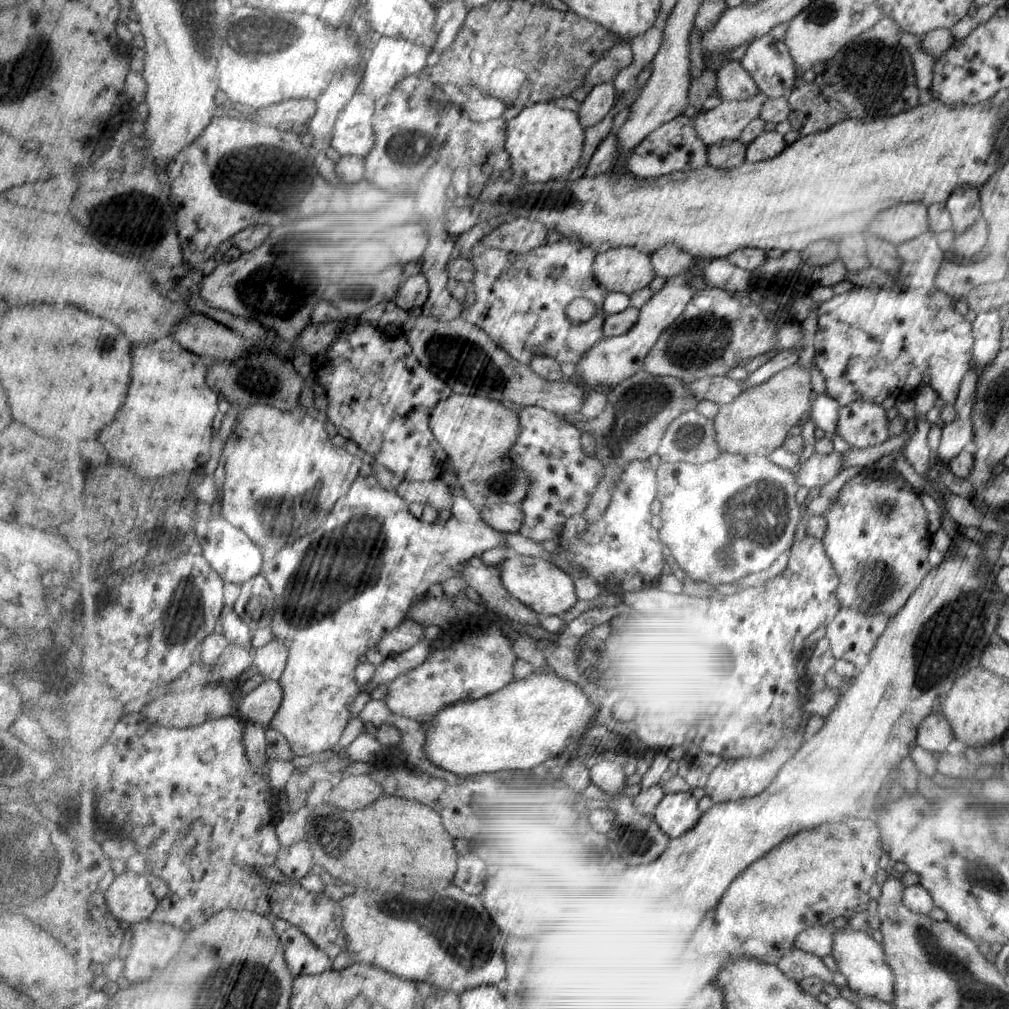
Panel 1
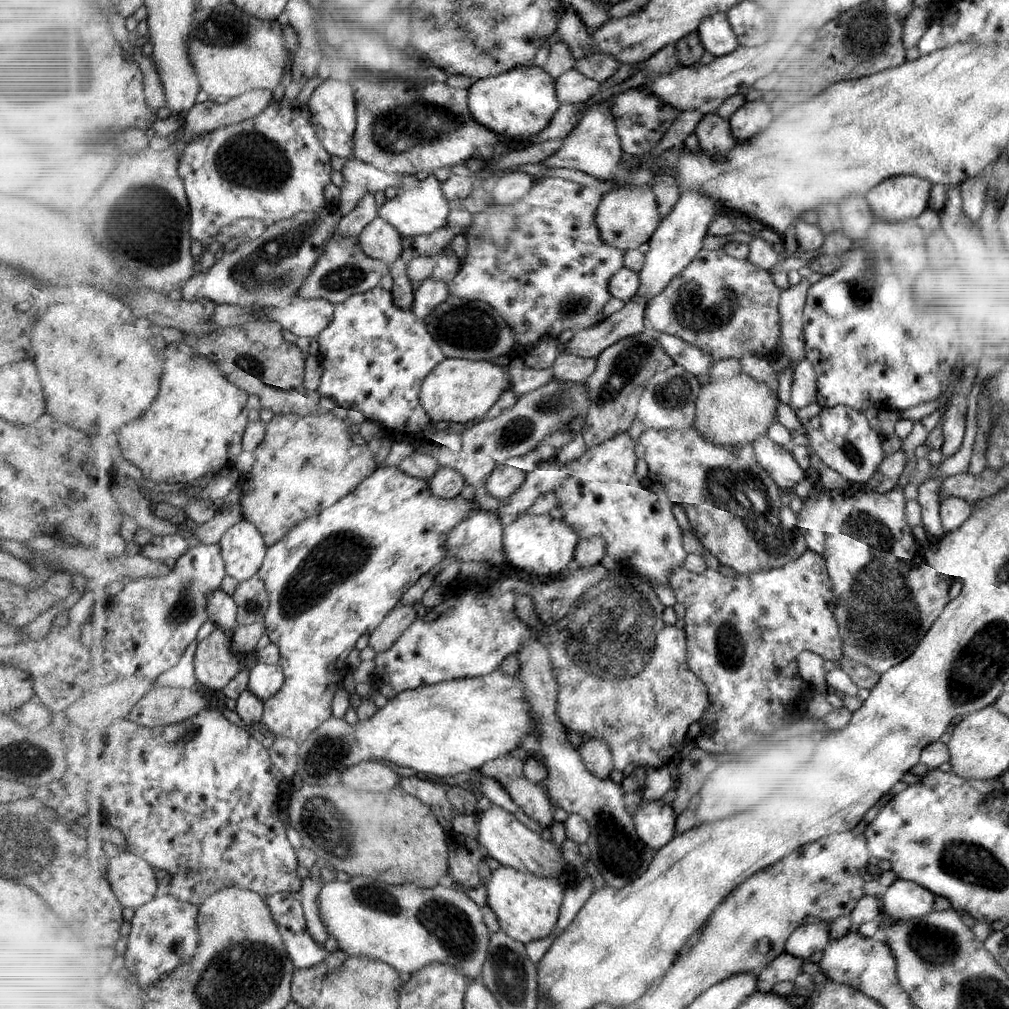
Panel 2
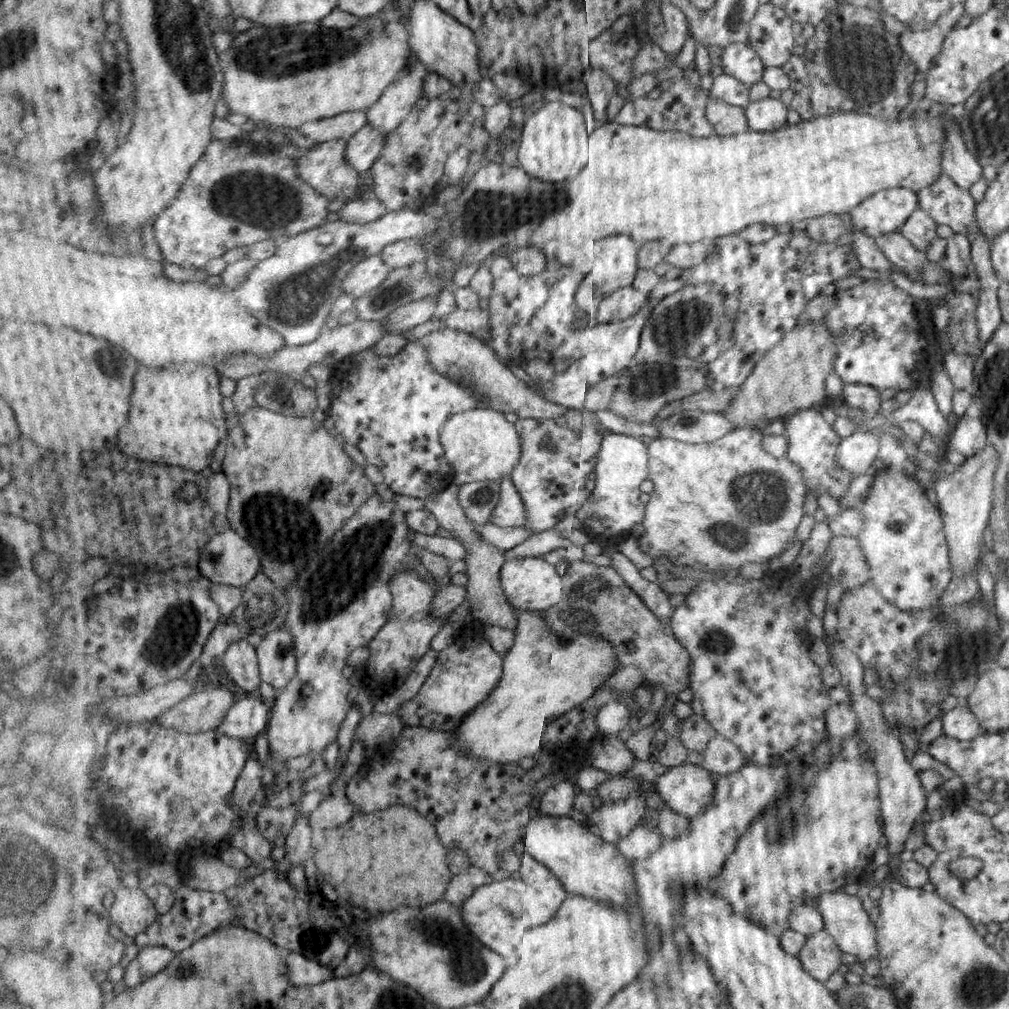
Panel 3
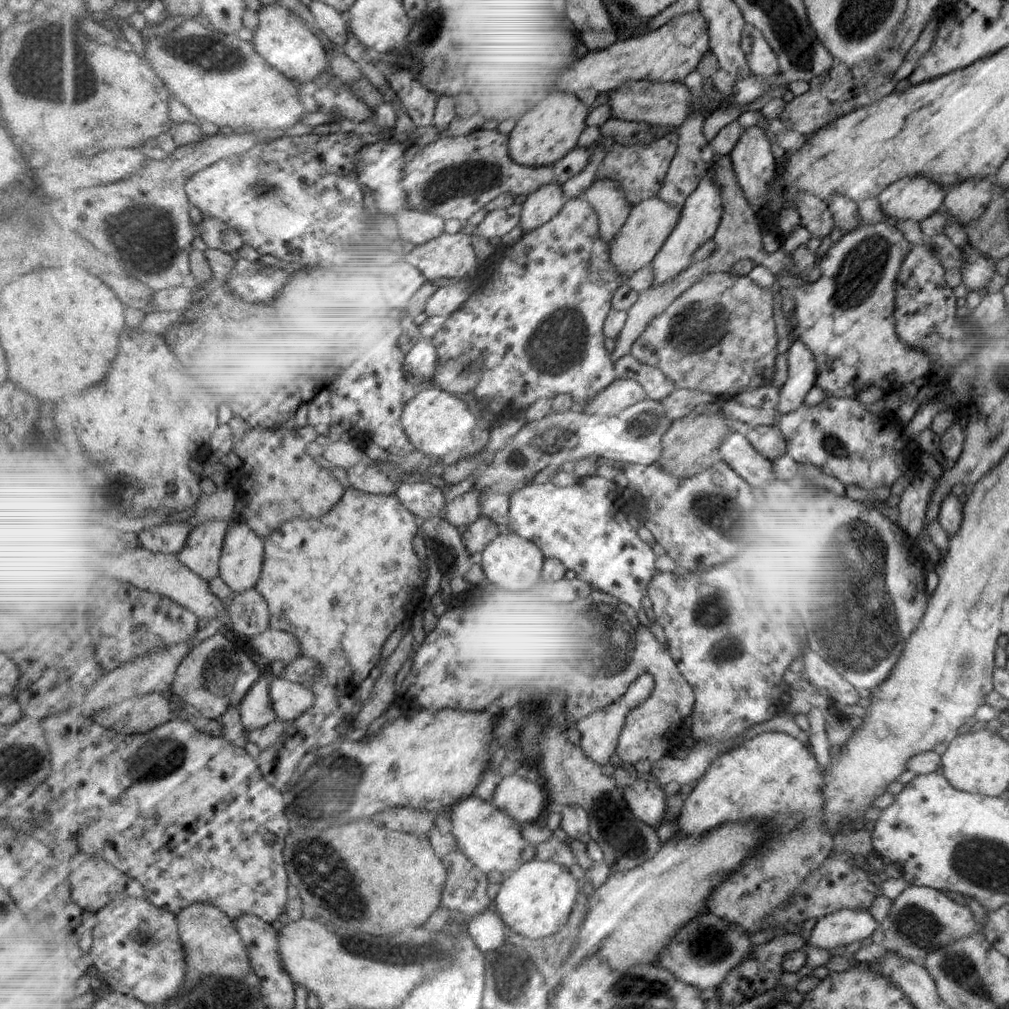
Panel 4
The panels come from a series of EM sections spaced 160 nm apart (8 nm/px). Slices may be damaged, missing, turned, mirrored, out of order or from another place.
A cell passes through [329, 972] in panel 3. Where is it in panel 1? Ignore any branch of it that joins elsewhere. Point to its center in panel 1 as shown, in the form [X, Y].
[304, 956]

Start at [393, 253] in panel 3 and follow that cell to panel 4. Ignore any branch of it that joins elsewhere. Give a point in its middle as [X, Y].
[447, 256]

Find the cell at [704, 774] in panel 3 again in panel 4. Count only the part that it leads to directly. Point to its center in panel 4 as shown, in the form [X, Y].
[648, 801]

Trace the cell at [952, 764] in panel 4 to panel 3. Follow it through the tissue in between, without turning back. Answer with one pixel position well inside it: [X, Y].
[1003, 699]

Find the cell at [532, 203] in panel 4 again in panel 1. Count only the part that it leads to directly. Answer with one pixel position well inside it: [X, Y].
[523, 236]

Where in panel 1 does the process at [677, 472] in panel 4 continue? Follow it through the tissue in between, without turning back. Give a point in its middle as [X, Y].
[760, 421]

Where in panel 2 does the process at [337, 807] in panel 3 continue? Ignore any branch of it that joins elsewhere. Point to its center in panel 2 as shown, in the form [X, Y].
[369, 776]

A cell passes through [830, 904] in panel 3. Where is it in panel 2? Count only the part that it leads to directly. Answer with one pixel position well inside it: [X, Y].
[851, 959]

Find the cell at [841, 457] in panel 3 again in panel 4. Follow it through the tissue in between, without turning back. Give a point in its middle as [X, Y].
[738, 452]

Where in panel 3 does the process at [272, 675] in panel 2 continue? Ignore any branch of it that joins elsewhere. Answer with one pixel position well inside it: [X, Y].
[252, 716]

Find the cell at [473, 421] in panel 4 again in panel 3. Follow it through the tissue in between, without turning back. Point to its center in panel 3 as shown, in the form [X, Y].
[483, 445]

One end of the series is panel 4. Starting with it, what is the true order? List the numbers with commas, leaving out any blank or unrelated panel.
4, 2, 1, 3

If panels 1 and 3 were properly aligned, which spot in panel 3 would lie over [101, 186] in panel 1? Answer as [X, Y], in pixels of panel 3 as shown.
[87, 208]

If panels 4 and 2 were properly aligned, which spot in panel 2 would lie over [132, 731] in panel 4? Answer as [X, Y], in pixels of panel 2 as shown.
[148, 727]

